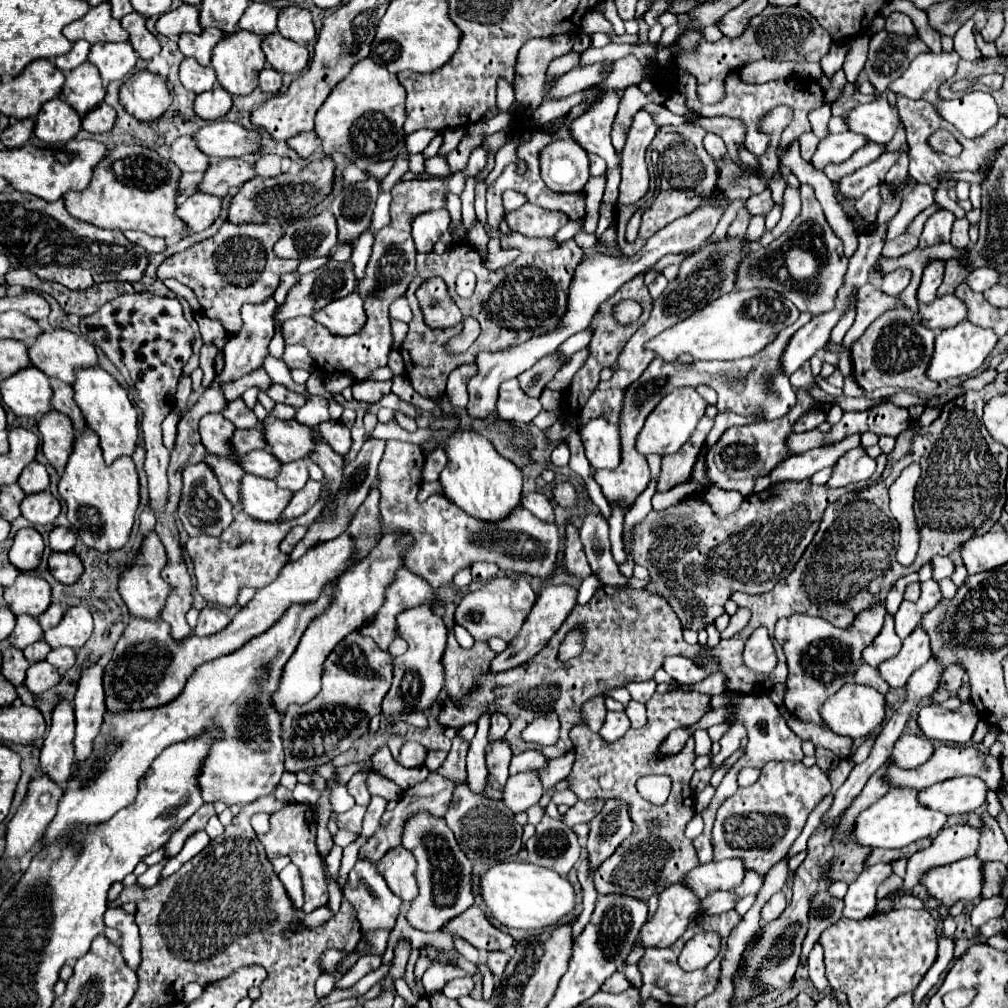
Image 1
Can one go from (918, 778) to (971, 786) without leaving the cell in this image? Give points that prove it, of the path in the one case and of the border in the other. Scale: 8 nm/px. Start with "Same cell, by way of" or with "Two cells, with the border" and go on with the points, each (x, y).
Two cells, with the border (921, 791), (924, 788), (938, 784), (938, 782), (962, 776), (977, 776), (986, 782), (990, 790)

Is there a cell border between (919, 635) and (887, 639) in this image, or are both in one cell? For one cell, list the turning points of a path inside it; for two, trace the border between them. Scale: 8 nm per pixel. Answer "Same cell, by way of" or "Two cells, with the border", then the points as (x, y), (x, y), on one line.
Two cells, with the border (878, 669), (878, 666), (883, 661), (898, 655), (903, 639)

